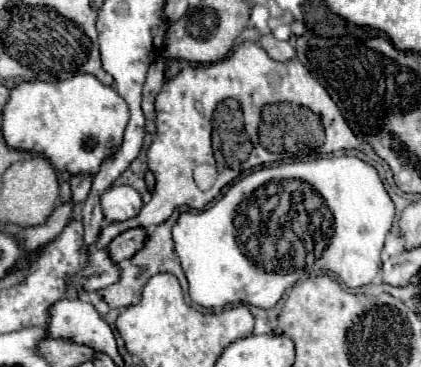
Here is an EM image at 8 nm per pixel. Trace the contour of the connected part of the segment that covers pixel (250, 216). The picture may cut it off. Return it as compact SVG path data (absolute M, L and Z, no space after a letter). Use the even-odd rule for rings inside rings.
M355 156L337 158L347 160L317 158L255 170L231 184L207 210L181 214L173 226L173 242L189 282L191 300L209 310L225 308L229 304L251 304L269 310L281 300L287 288L307 276L329 274L339 278L351 290L373 282L381 270L381 250L393 224L393 202L373 166ZM239 208L241 222L235 220Z

